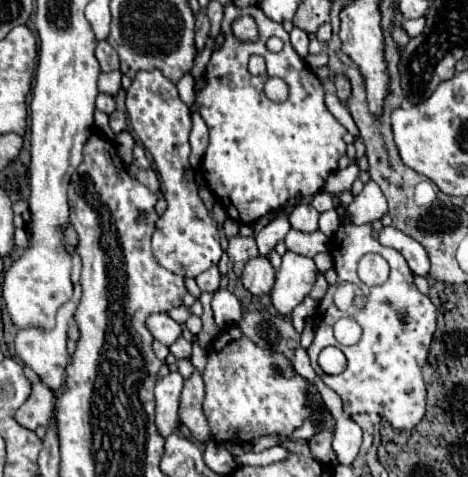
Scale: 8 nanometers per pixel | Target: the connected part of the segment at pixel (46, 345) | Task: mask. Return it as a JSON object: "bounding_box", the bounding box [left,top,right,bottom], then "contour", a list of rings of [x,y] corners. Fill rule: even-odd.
{"bounding_box":[16,283,82,391],"contour":[[[76,283],[74,285],[74,293],[70,297],[70,305],[62,305],[60,311],[58,311],[58,315],[56,315],[54,329],[50,329],[50,331],[38,331],[36,327],[32,327],[32,329],[26,329],[26,331],[18,331],[18,335],[16,335],[16,355],[52,391],[58,391],[62,387],[62,381],[64,381],[64,369],[66,369],[68,359],[70,359],[70,355],[66,351],[66,339],[68,339],[66,331],[68,331],[68,323],[72,321],[72,315],[74,315],[74,311],[78,307],[80,295],[82,295],[82,289],[80,289],[80,283]]]}

